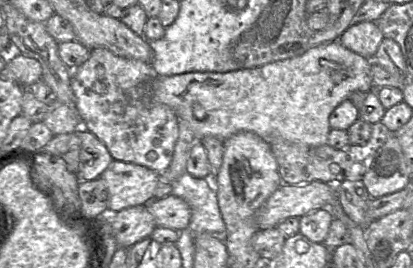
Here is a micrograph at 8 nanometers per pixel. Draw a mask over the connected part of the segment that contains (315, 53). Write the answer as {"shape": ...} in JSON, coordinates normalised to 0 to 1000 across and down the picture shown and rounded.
{"shape":[[[821,153],[782,160],[712,216],[646,235],[615,254],[584,254],[554,269],[450,269],[416,284],[378,284],[368,302],[375,377],[409,396],[458,466],[484,519],[513,507],[538,526],[579,493],[610,493],[646,530],[651,511],[678,507],[707,530],[748,545],[794,534],[801,485],[797,437],[806,410],[857,340],[906,332],[898,295],[898,231],[840,183]]]}

